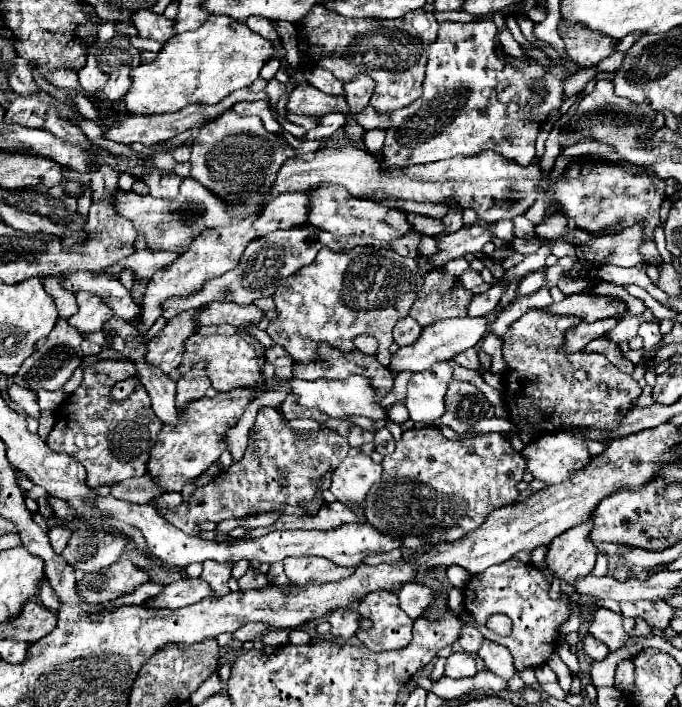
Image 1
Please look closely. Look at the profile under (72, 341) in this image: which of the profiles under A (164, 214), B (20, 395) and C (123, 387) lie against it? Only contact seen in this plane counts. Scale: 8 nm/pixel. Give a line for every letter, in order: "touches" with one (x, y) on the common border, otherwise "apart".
A: apart
B: touches (25, 387)
C: apart

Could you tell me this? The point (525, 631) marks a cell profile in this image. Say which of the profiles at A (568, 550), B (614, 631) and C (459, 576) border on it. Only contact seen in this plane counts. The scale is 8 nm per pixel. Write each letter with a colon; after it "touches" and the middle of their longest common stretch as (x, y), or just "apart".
A: touches (545, 572)
B: apart
C: touches (467, 583)

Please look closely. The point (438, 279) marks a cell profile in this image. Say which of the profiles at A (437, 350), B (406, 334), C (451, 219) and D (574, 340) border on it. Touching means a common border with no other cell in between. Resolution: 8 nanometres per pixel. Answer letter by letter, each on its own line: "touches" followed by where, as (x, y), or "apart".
A: touches (444, 319)
B: touches (416, 321)
C: apart
D: apart

